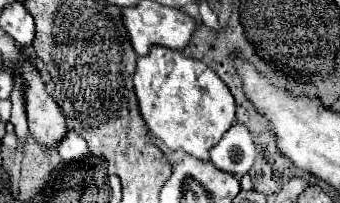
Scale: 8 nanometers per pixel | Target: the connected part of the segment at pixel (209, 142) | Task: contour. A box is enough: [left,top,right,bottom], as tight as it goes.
[135,46,235,160]

